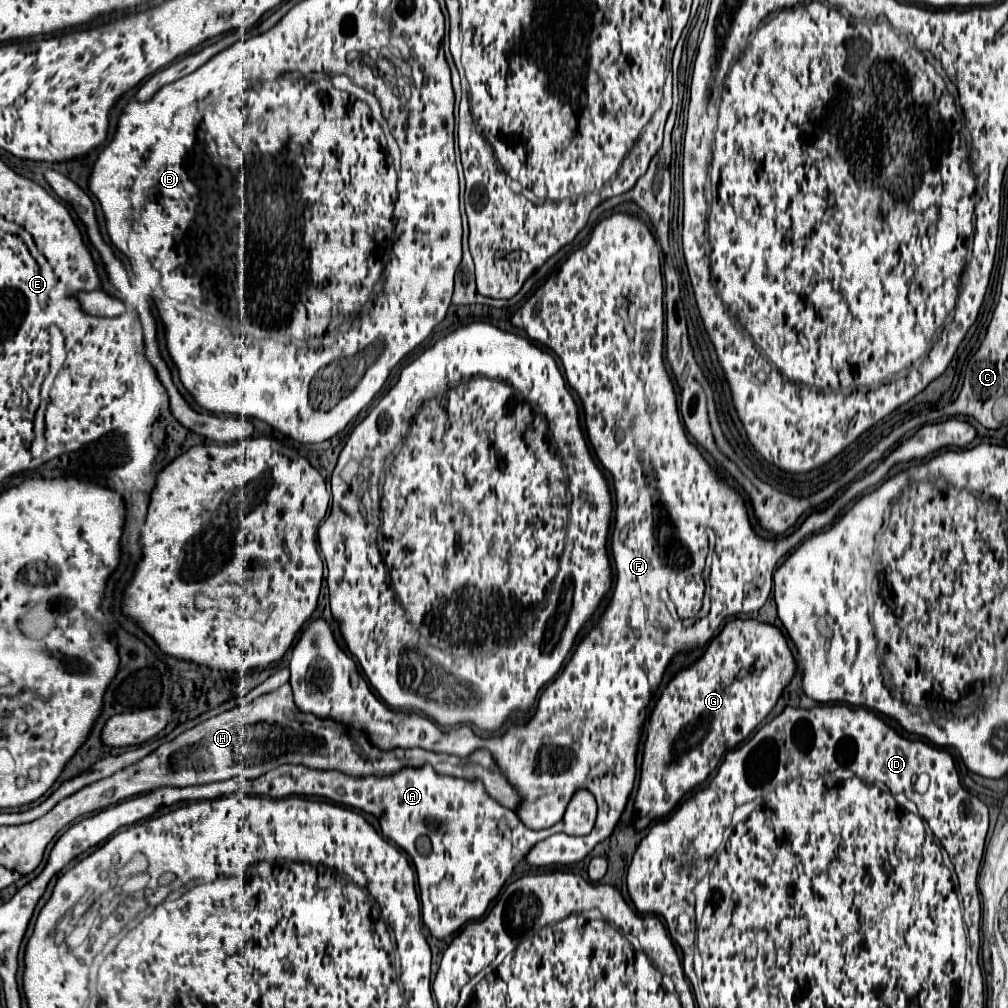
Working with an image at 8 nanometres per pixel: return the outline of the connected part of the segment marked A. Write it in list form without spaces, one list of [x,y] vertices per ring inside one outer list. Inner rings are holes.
[[[428,764],[420,770],[406,768],[384,778],[352,778],[334,770],[320,772],[304,766],[278,766],[256,780],[242,780],[240,790],[270,798],[286,798],[294,794],[322,796],[336,804],[374,814],[380,822],[382,834],[410,854],[418,872],[422,920],[430,934],[440,940],[458,932],[466,922],[484,916],[490,900],[496,898],[514,866],[536,842],[556,832],[572,836],[590,834],[596,820],[594,796],[588,790],[580,789],[573,795],[561,821],[548,830],[530,830],[512,810],[492,800],[482,782],[440,776]],[[420,836],[428,836],[432,844],[428,854],[416,850],[416,840]]]

